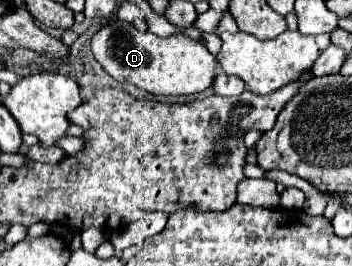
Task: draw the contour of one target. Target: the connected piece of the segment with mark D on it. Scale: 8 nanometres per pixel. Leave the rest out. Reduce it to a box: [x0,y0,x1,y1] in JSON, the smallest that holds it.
[91,17,219,95]

